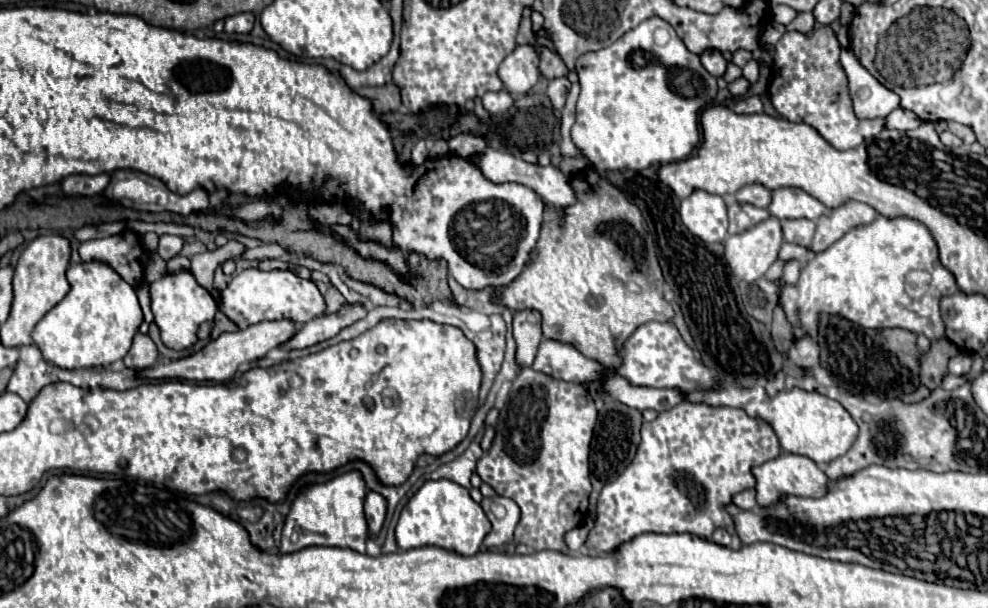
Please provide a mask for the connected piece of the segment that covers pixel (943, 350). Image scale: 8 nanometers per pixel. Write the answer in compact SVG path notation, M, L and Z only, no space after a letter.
M943 338L941 342L933 342L931 350L927 354L921 354L921 384L929 390L939 388L943 376L947 374L949 358L955 354L959 354L959 350L947 338Z

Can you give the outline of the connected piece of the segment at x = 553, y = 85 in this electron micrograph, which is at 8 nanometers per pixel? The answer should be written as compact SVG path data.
M563 76L563 78L555 78L555 80L549 82L547 96L551 98L551 102L553 102L553 106L555 106L557 110L563 110L569 88L571 88L571 82L569 82L569 78L565 78L565 76Z

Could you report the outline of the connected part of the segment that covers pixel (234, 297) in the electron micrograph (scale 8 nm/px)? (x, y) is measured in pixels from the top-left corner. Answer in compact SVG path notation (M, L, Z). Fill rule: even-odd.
M247 268L233 276L229 286L221 290L221 312L227 314L239 328L253 326L263 320L289 318L293 322L309 322L317 314L325 312L325 300L311 280L291 276L291 272L261 272L259 268Z

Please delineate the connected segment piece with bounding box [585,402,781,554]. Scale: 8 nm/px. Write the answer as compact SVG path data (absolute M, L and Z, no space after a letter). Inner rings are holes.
M679 402L675 408L661 412L653 422L643 422L641 426L641 444L633 462L625 472L611 484L607 484L597 500L597 522L589 532L585 546L595 554L613 554L621 544L633 540L639 534L693 534L705 540L711 540L715 528L731 526L729 514L721 510L721 502L731 502L733 494L753 488L751 468L777 458L781 446L773 428L759 420L747 416L739 408L713 408L705 404Z

